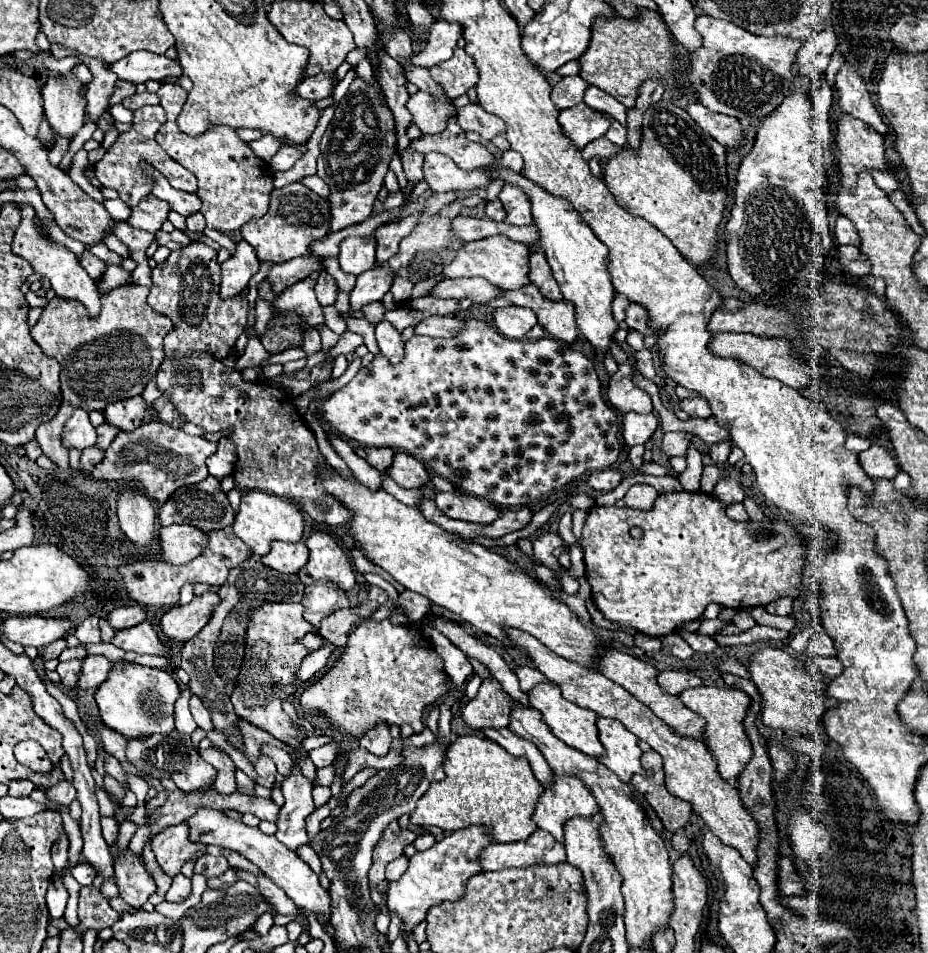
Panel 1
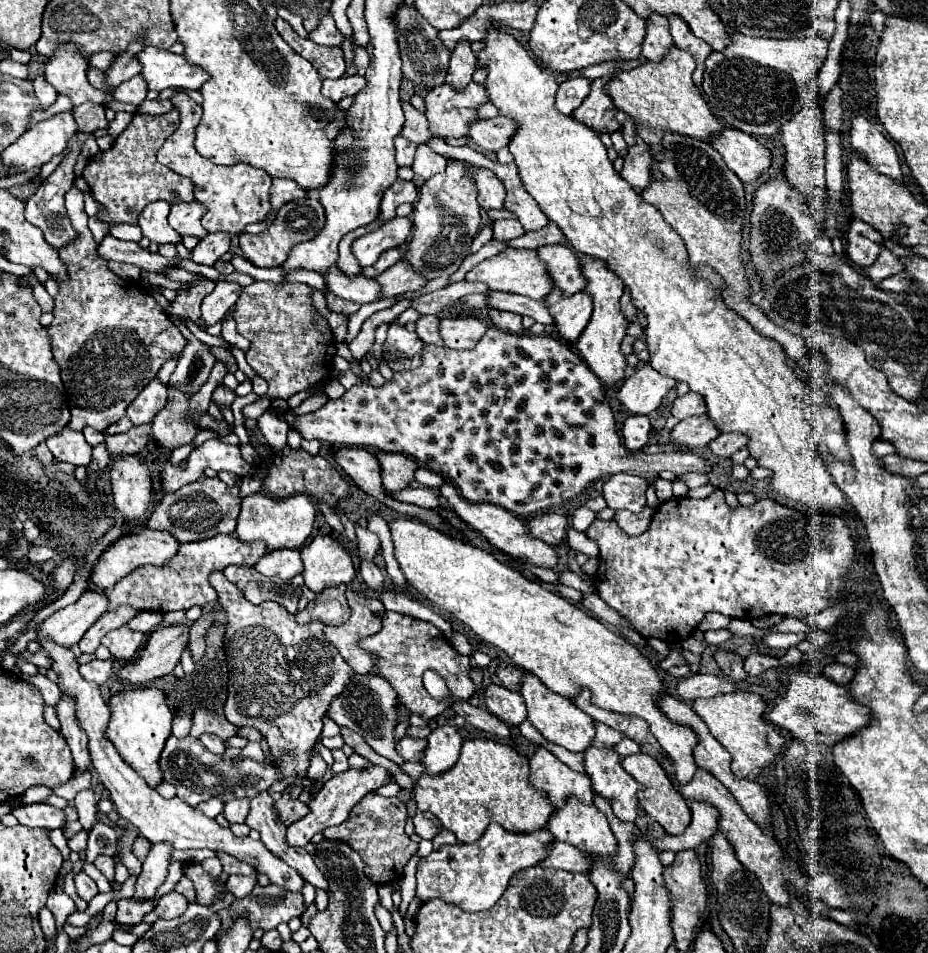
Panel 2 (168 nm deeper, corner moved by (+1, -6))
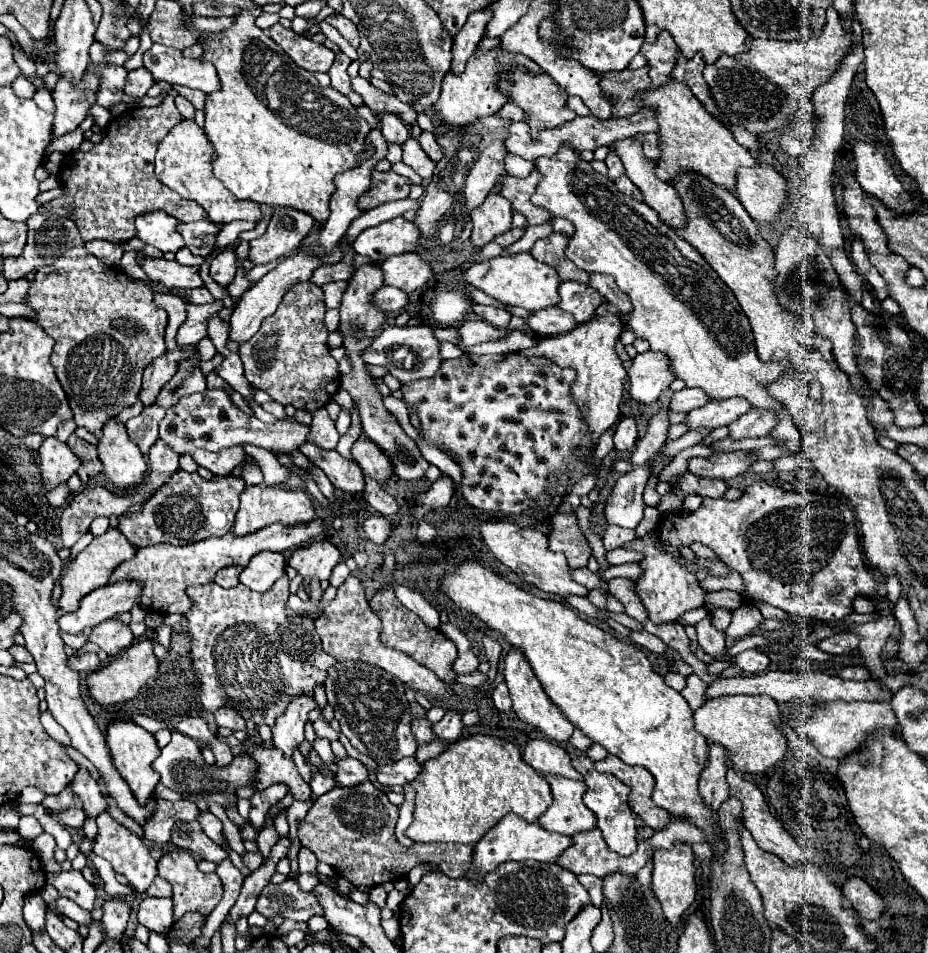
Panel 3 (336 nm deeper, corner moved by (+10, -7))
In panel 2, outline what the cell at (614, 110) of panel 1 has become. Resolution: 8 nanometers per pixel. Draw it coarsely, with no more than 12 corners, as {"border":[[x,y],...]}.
{"border":[[616,111],[620,133],[628,145],[634,145],[636,135],[634,119]]}

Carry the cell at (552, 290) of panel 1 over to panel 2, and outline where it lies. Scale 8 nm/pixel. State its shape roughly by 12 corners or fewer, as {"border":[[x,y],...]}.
{"border":[[562,243],[538,247],[564,297],[582,291],[576,255]]}

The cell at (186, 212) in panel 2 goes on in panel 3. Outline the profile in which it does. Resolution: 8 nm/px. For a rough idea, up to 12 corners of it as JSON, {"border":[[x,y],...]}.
{"border":[[209,220],[177,226],[185,246],[203,258],[215,250],[219,226]]}

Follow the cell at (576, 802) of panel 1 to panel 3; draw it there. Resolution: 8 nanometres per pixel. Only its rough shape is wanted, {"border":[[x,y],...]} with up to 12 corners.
{"border":[[529,740],[523,760],[539,774],[583,780],[557,742]]}

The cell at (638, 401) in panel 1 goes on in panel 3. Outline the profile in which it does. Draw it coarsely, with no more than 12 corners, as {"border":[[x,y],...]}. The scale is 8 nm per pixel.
{"border":[[663,352],[637,354],[629,394],[651,404],[677,378]]}

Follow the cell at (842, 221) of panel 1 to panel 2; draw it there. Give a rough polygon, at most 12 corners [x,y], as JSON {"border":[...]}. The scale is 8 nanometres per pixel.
{"border":[[854,219],[846,231],[846,255],[856,265],[874,263],[882,235]]}

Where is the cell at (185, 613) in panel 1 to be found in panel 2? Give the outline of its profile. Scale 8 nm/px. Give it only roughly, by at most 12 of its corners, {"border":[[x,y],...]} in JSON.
{"border":[[190,625],[150,633],[136,663],[118,671],[140,685],[172,673],[190,641]]}

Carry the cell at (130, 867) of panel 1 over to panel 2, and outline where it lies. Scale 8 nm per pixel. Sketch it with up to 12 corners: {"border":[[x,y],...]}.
{"border":[[120,899],[116,921],[136,925],[154,905],[146,899]]}

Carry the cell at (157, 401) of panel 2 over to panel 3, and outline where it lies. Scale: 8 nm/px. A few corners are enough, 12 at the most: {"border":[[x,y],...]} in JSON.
{"border":[[197,346],[169,350],[143,372],[139,394],[151,406],[175,376],[179,362],[193,358]]}

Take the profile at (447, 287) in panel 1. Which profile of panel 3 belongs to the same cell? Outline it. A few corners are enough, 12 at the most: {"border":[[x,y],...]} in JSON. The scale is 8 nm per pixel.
{"border":[[561,308],[533,312],[527,324],[539,336],[561,336],[579,322]]}

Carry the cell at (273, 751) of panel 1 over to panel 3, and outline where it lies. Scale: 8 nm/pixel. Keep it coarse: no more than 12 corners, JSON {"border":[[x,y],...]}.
{"border":[[233,708],[215,712],[217,726],[233,732],[245,728],[245,720]]}

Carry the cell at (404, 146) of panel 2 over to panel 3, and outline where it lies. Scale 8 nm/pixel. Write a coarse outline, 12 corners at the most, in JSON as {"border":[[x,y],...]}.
{"border":[[377,112],[387,142],[403,144],[407,126],[393,112]]}

